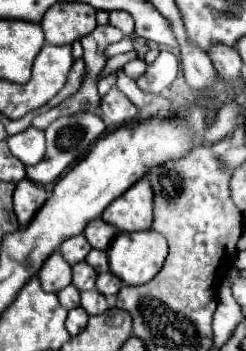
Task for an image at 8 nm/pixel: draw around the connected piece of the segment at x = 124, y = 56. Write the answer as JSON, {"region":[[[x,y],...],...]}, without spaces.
{"region":[[[129,51],[129,53],[122,53],[110,58],[107,60],[105,68],[99,79],[102,79],[103,77],[119,70],[120,68],[123,68],[126,63],[135,59],[135,57],[137,57],[137,53],[135,53],[135,51]]]}

